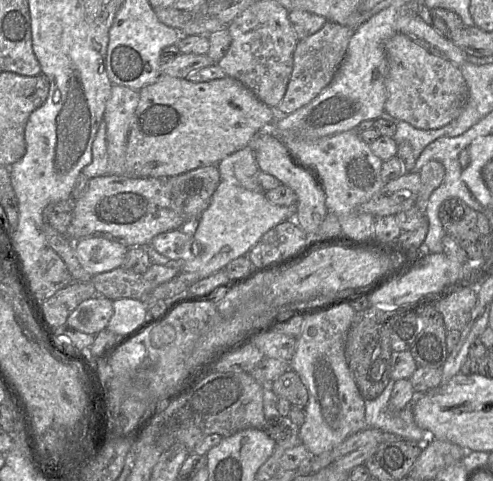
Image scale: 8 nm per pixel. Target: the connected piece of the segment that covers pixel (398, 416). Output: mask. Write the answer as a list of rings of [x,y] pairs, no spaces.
[[[390,375],[389,383],[387,384],[387,386],[385,387],[383,392],[377,398],[372,399],[372,400],[364,400],[364,404],[365,404],[365,413],[364,413],[365,426],[366,426],[366,428],[376,428],[376,429],[380,429],[380,430],[387,431],[390,433],[394,433],[396,435],[401,436],[404,440],[407,440],[407,441],[417,442],[417,444],[423,449],[424,444],[429,442],[431,439],[434,439],[434,437],[431,437],[425,430],[421,429],[415,423],[414,418],[413,418],[413,412],[412,412],[412,409],[410,407],[411,404],[407,404],[406,407],[400,411],[393,411],[392,409],[390,409],[389,400],[390,400],[391,393],[393,390],[394,382],[395,381],[391,379],[391,375]]]

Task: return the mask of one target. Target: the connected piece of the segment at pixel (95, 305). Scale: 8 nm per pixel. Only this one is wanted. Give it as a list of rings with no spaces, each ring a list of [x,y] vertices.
[[[92,297],[82,301],[68,316],[66,324],[80,332],[96,335],[107,328],[113,314],[113,300]]]

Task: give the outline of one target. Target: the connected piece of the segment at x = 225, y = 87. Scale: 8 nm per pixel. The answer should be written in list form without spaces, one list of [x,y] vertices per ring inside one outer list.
[[[160,74],[158,79],[140,91],[137,108],[131,118],[127,141],[127,173],[124,177],[153,177],[168,179],[188,171],[210,165],[217,165],[234,152],[248,146],[258,132],[276,122],[278,115],[272,108],[260,101],[240,81],[226,76],[208,82],[191,82]]]

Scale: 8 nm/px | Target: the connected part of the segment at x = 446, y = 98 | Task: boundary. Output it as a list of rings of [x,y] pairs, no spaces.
[[[400,33],[386,42],[385,53],[388,61],[385,112],[421,130],[444,127],[461,115],[469,90],[460,67],[430,53]]]

